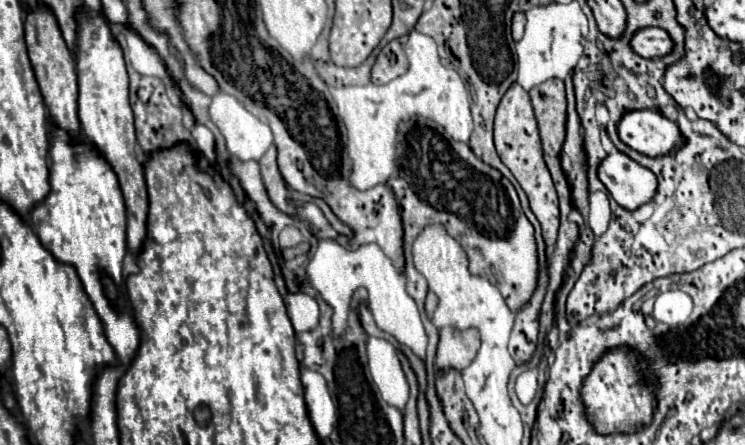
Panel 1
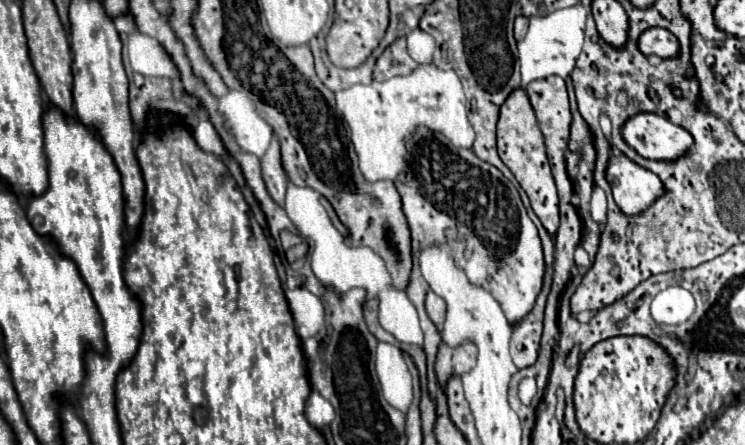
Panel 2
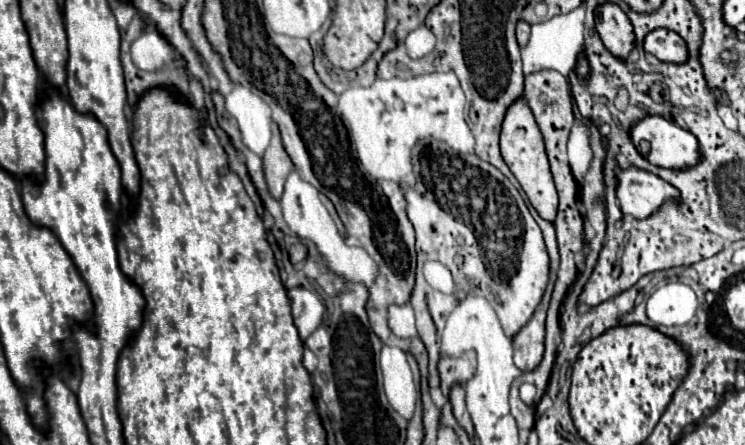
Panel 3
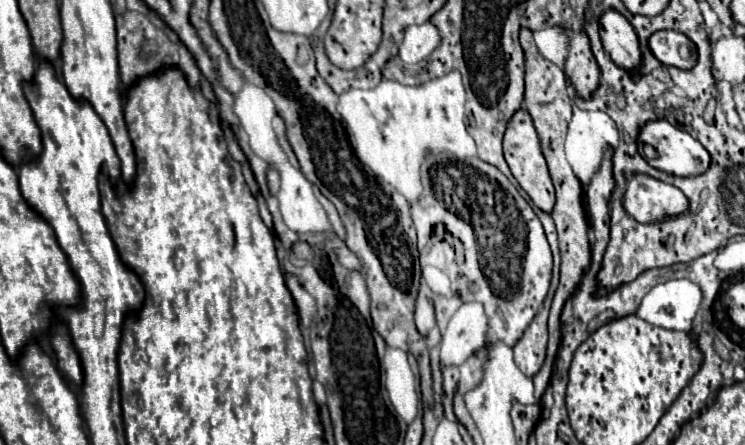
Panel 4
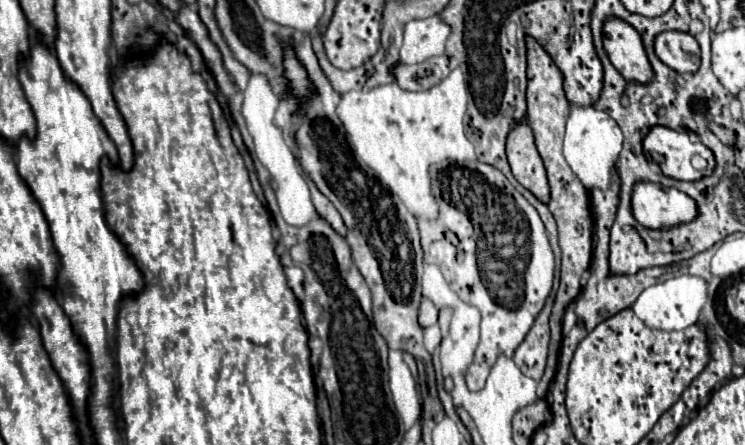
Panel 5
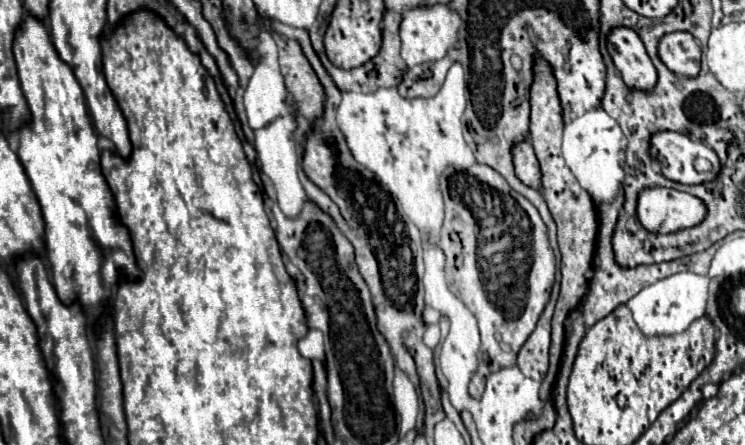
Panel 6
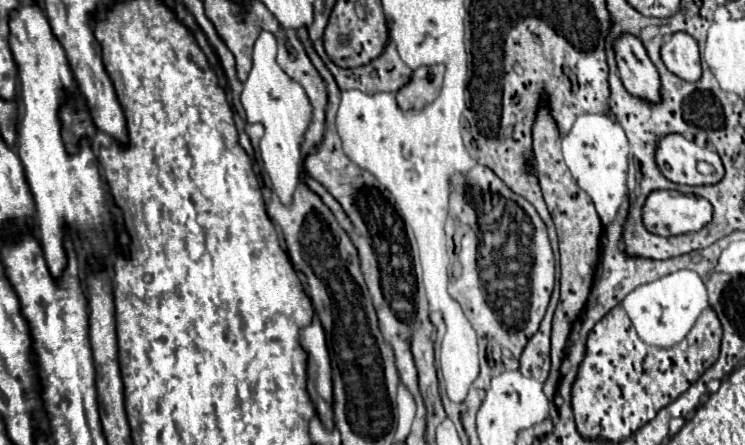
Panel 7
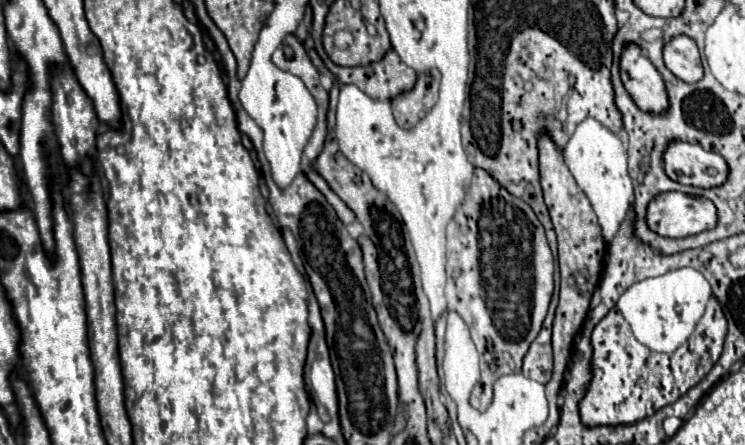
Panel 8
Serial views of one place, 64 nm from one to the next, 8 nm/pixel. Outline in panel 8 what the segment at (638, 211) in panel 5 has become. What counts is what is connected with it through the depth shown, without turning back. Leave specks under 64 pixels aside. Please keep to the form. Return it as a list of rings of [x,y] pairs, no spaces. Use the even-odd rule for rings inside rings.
[[[664,192],[648,204],[646,222],[648,228],[660,236],[684,238],[714,228],[716,208],[708,198]]]

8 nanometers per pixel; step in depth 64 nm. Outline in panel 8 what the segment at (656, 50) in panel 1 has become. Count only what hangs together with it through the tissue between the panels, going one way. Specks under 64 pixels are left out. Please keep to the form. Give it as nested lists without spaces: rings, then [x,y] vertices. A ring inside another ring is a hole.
[[[680,34],[664,44],[666,68],[684,82],[698,82],[702,78],[702,62],[698,46],[692,38]]]

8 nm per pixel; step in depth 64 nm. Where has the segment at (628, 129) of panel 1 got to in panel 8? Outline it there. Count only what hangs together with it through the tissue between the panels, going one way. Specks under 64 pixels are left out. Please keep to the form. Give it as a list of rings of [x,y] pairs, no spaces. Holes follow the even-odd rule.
[[[682,140],[668,142],[662,160],[668,178],[680,184],[712,188],[720,186],[728,176],[728,164],[718,152]],[[706,168],[710,174],[706,174]]]

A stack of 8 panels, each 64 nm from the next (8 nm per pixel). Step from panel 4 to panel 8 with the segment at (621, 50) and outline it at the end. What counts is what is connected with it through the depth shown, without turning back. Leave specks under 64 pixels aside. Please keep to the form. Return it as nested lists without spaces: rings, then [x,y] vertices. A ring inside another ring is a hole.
[[[626,44],[620,56],[620,76],[626,92],[646,112],[664,112],[668,108],[668,96],[664,82],[654,64],[642,54],[638,44]]]

